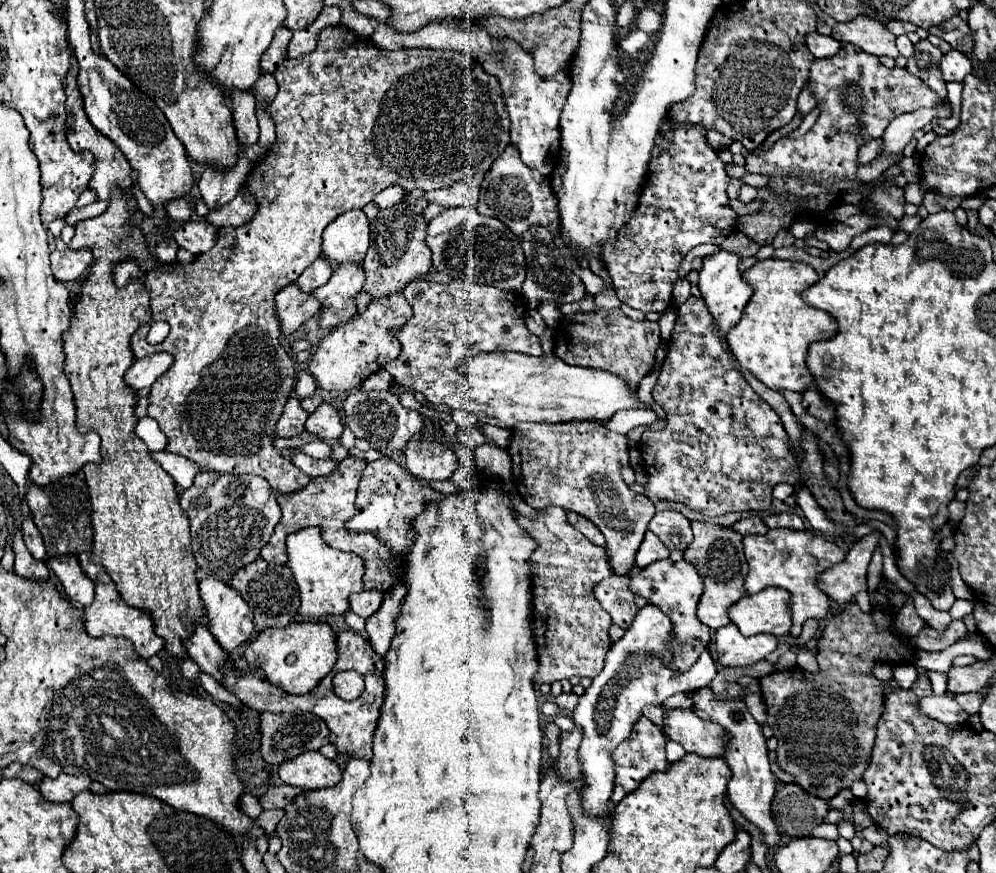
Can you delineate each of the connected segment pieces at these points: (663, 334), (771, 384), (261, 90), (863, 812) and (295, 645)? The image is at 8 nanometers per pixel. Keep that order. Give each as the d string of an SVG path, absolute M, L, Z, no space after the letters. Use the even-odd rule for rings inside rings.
M668 310L668 314L662 314L658 324L660 324L660 338L662 342L670 340L670 332L674 328L674 320L676 320L676 310Z
M760 260L744 272L754 284L754 294L744 308L740 322L728 332L726 340L736 360L772 390L806 392L814 386L814 376L806 364L808 348L816 340L830 340L838 334L838 322L828 312L820 312L802 302L800 292L818 282L818 274L792 260Z
M262 74L253 85L256 101L262 102L266 106L272 102L276 92L278 92L278 86L276 86L276 80L274 80L274 74Z
M856 799L853 804L853 820L862 828L867 828L874 823L860 799Z
M294 622L294 624L288 624L286 628L268 628L256 636L256 640L246 648L244 656L252 668L262 670L264 676L272 684L280 686L282 690L286 690L290 694L308 694L334 668L334 664L338 660L336 632L326 622Z

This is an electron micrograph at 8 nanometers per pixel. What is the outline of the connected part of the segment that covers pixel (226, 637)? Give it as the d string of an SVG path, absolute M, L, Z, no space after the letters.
M206 578L200 582L200 598L202 598L202 606L206 610L208 630L226 652L234 650L236 646L240 646L244 640L250 638L250 634L254 630L254 624L252 624L254 614L252 614L250 606L242 600L242 596L232 586L226 586L222 580L216 580L216 578Z

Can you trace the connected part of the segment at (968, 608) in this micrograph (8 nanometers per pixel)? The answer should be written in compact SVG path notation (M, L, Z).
M957 599L950 609L950 615L954 620L958 620L967 614L971 614L973 610L974 603L972 601Z

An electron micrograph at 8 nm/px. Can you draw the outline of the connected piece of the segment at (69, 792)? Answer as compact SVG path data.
M60 774L58 778L48 778L44 776L42 782L38 784L38 792L44 796L48 802L70 802L78 792L88 790L90 778L86 776L70 776L70 774Z

